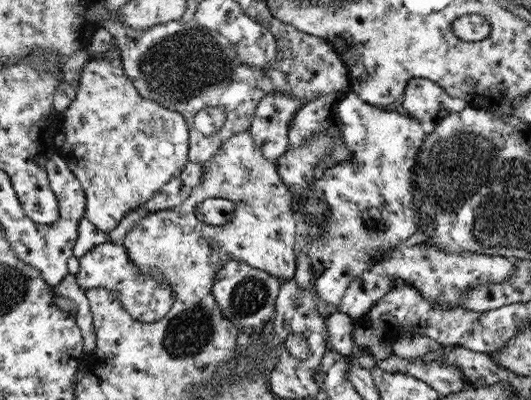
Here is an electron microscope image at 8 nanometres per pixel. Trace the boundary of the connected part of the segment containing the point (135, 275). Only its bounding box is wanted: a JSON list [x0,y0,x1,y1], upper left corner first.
[75,241,176,323]

